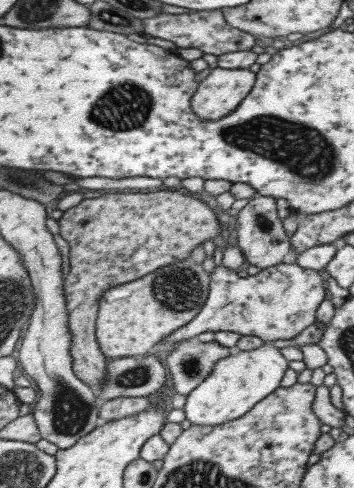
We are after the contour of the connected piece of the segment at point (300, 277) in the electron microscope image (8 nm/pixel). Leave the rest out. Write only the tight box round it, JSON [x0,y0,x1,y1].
[153,263,326,354]

